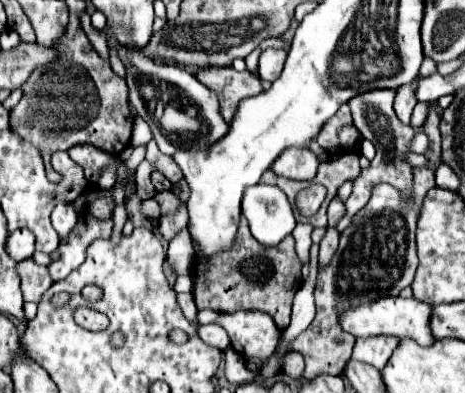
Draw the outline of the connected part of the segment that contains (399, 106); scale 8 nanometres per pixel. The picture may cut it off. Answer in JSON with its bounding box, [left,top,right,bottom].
[395,81,417,125]

